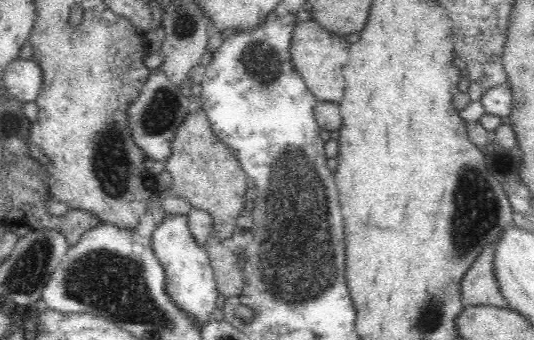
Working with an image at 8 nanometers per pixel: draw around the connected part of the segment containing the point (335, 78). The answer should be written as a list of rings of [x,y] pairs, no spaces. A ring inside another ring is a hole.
[[[315,20],[297,22],[291,33],[289,56],[294,69],[318,101],[338,103],[344,93],[343,67],[347,64],[351,43],[346,36],[335,36]]]

